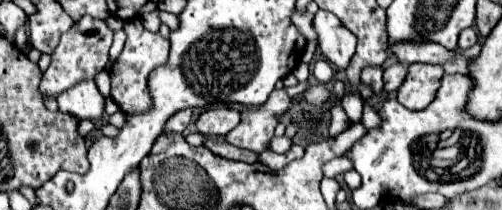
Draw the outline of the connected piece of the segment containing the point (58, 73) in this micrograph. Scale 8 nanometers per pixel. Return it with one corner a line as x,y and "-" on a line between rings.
82,16
66,34
62,34
56,50
50,54
52,62
42,76
40,92
56,96
62,90
72,88
80,80
92,80
108,64
108,50
112,46
112,36
114,32
106,24
106,20

